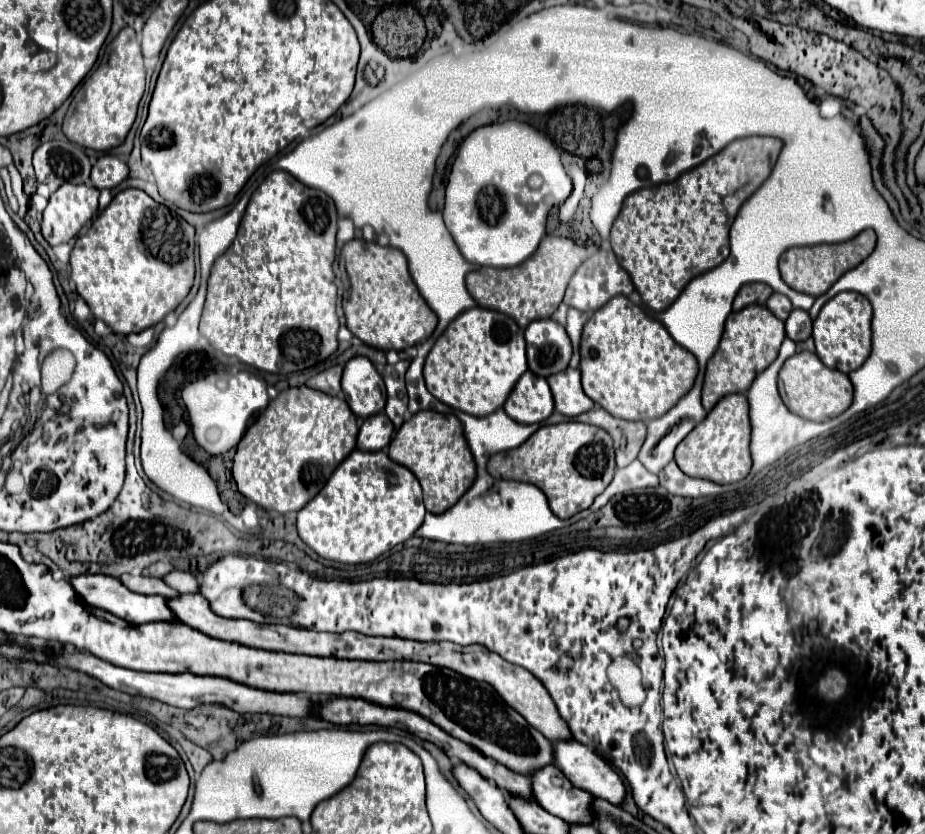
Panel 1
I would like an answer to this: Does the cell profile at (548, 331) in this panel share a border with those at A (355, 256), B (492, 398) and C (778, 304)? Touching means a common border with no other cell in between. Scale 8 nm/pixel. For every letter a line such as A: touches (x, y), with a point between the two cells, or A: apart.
A: apart
B: touches (525, 349)
C: apart

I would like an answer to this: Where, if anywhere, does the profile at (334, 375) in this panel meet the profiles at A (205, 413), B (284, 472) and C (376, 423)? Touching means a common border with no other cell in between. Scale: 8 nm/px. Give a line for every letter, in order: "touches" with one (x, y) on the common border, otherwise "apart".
A: apart
B: touches (321, 391)
C: apart

